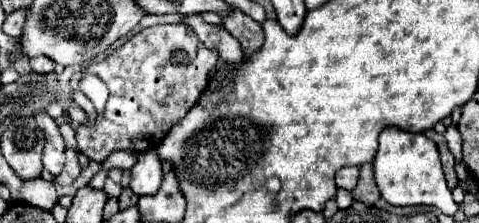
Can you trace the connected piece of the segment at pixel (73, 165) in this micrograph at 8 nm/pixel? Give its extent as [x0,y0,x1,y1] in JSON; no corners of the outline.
[57,148,81,185]

